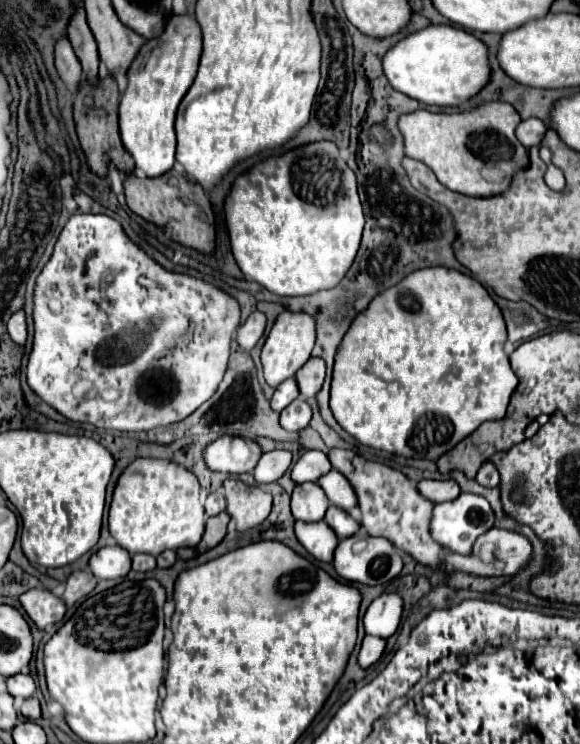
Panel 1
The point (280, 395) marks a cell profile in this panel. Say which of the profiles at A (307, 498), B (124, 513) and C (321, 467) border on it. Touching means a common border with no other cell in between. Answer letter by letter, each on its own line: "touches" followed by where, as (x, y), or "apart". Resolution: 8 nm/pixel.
A: apart
B: apart
C: apart

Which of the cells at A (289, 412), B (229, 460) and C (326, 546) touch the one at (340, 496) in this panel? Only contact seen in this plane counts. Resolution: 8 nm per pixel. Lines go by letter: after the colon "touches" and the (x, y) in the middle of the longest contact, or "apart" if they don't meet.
A: apart
B: apart
C: apart

